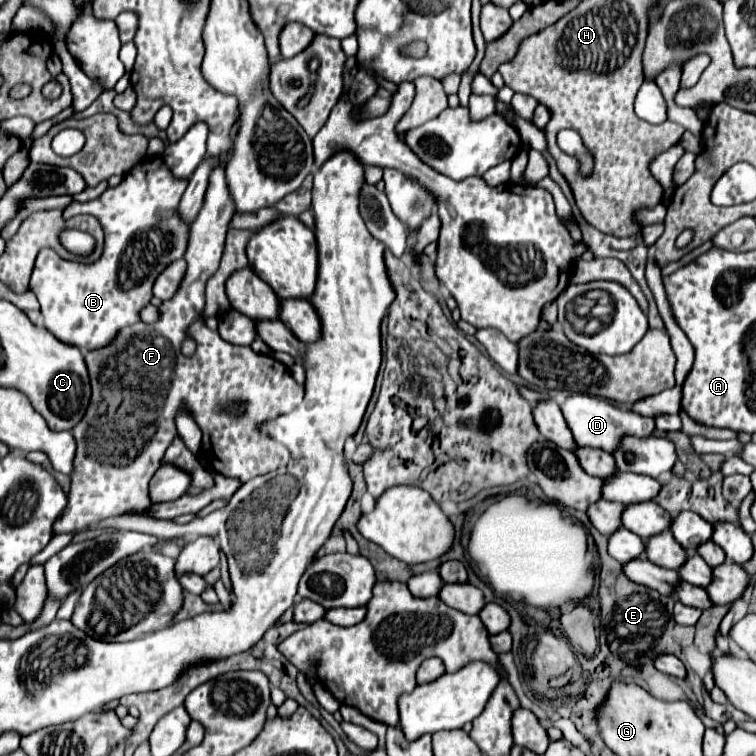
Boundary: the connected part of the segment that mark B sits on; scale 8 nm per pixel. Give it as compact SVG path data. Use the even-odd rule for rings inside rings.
M145 158L127 172L127 176L123 178L119 186L105 190L99 198L91 202L83 202L83 204L73 202L71 206L63 210L65 220L77 214L95 216L101 222L103 232L105 232L105 250L103 250L103 256L95 264L79 264L79 262L63 260L51 248L45 248L39 252L35 260L33 276L31 276L31 290L41 304L43 324L47 330L51 330L61 342L73 344L81 350L95 350L95 348L107 346L117 336L119 328L139 322L139 310L149 304L149 298L153 296L151 288L159 272L169 262L179 260L185 254L189 228L177 216L177 204L185 186L187 186L187 180L175 180L161 158L155 158L155 160ZM151 230L161 234L161 238L155 244L153 242L147 244L147 236L151 238Z

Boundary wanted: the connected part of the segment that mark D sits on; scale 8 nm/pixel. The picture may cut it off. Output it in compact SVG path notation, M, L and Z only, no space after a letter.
M572 393L561 404L561 412L565 416L569 430L573 432L577 446L591 446L591 448L601 448L607 452L613 452L619 446L621 436L625 436L625 434L645 438L645 436L651 436L651 432L655 430L655 418L645 418L641 414L621 410L615 404L609 404L605 400L599 400L595 396L587 396L587 394Z

